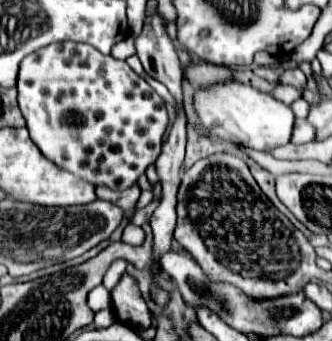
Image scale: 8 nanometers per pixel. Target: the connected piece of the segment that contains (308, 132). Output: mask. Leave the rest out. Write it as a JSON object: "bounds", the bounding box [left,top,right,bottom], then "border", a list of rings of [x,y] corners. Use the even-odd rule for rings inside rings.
{"bounds":[292,119,316,143],"border":[[[296,119],[296,129],[294,129],[294,135],[292,135],[292,143],[308,143],[308,141],[316,141],[316,129],[308,121]]]}

